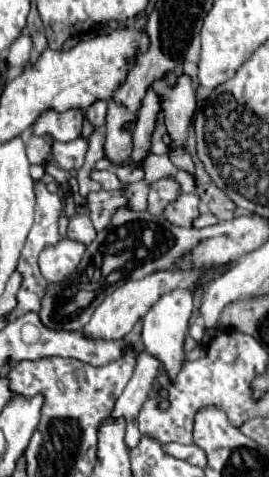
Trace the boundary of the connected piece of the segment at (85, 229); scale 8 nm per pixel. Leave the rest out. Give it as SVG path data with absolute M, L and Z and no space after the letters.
M75 213L75 215L69 219L67 237L89 245L89 243L95 239L95 229L93 229L93 225L91 225L91 219L89 219L87 215Z

